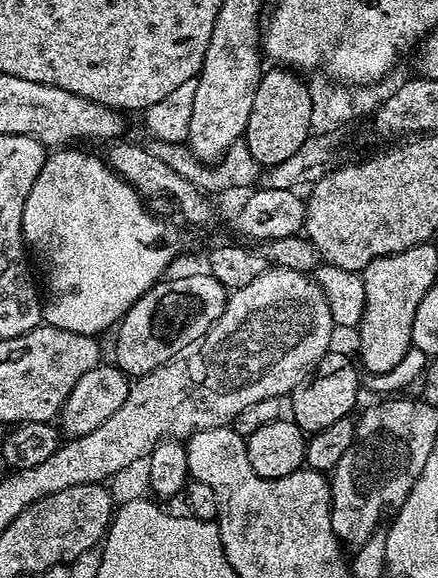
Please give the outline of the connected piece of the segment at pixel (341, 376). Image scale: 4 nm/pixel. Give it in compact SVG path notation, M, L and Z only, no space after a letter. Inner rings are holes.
M338 349L328 351L291 391L289 415L304 433L324 431L329 429L329 425L333 425L333 421L341 421L352 414L351 410L359 399L360 368L352 356L351 359L347 355L342 355Z

